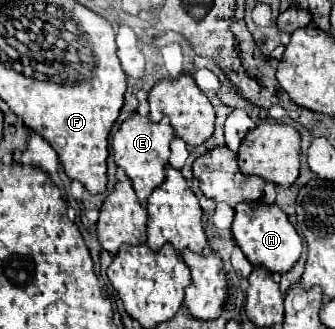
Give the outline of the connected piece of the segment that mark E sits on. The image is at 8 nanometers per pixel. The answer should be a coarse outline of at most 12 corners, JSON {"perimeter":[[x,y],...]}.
{"perimeter":[[133,112],[113,136],[141,204],[165,180],[173,128]]}

